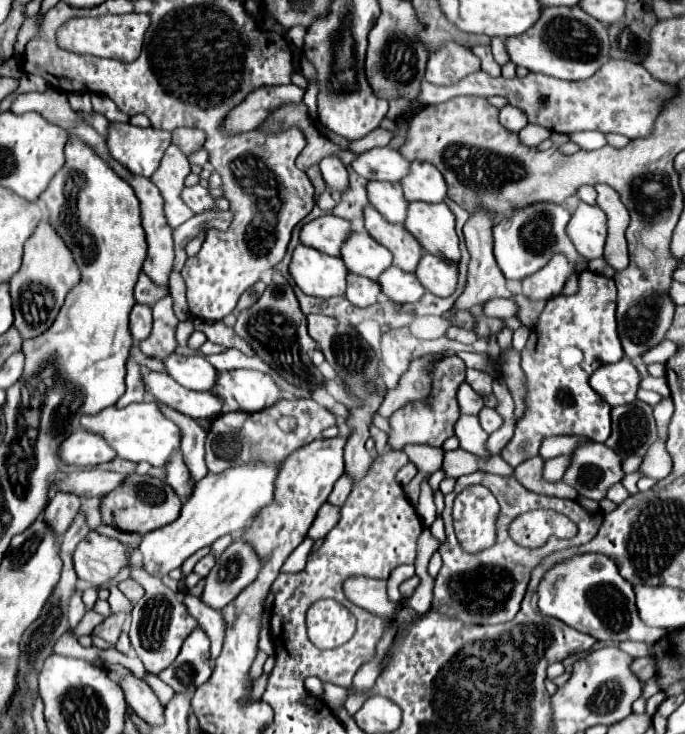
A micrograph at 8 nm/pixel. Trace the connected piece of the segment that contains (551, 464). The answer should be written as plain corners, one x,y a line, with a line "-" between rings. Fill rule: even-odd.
561,455
561,457
555,457
555,459
547,459
543,477
547,481
559,481
563,477
565,469
569,467
569,461
571,461
571,455

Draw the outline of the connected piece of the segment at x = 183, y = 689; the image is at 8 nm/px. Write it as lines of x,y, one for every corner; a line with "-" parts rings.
195,629
183,643
181,647
181,653
177,655
177,659
167,667
163,669
159,675
157,675
163,683
167,683
169,687
175,689
175,693
185,693
185,695
193,695
195,689
199,685
203,685
209,677
211,677
211,665
209,665
209,637
205,635
203,629

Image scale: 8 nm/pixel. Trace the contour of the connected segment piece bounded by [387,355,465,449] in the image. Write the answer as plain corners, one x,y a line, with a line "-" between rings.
445,355
443,359
435,361
429,371
431,377
431,393
427,399
413,401
391,415
393,435
389,437
391,449
401,449
409,443
427,443
433,447
441,447
445,439
453,437
453,427
459,419
459,403
457,403
457,389
465,381
465,363
457,355

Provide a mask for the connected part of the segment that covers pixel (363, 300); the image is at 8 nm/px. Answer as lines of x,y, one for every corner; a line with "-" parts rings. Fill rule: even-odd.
349,273
349,285
345,291
345,297
355,305
355,307
369,307
377,303
377,297
381,293
381,287
377,281
365,279
361,275
351,275

